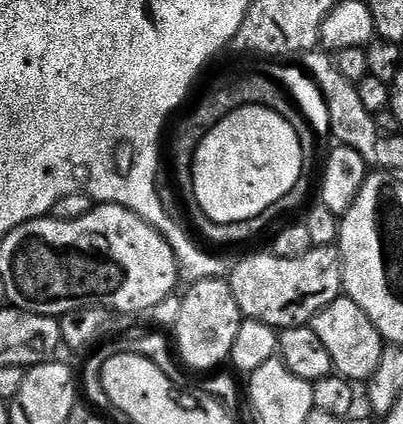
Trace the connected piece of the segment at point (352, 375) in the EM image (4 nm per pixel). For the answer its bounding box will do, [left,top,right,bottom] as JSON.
[309,296,385,384]

